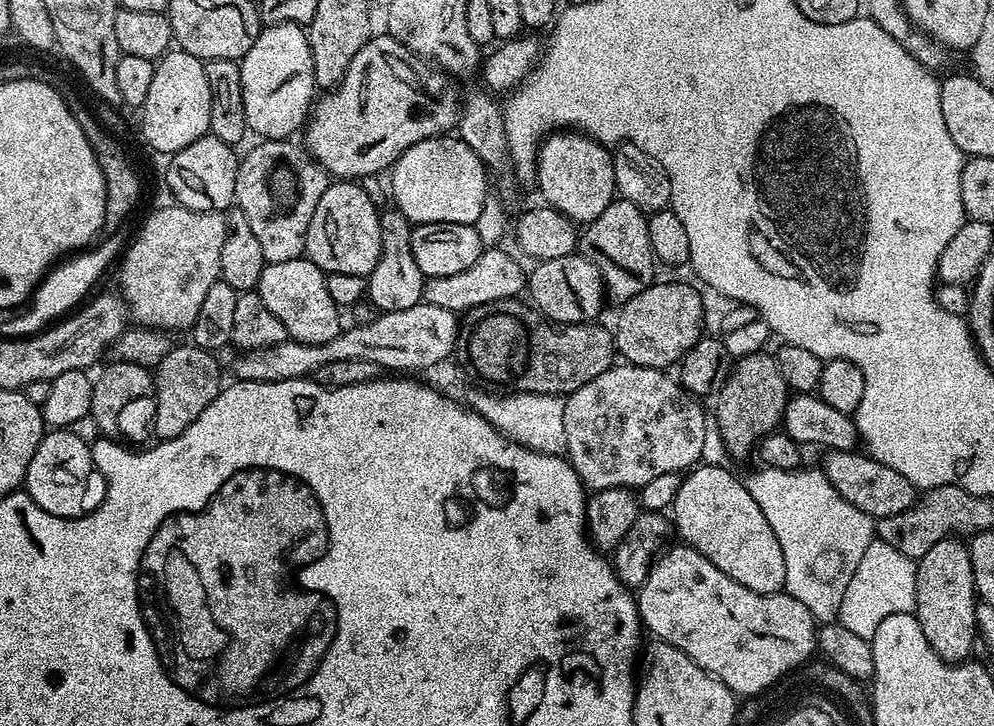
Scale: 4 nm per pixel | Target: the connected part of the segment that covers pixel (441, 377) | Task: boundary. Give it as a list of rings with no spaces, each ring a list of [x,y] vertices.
[[[449,358],[442,362],[434,362],[434,366],[426,369],[427,383],[433,386],[448,384],[447,391],[455,399],[467,402],[472,411],[477,412],[482,418],[486,418],[486,422],[493,424],[509,440],[515,440],[517,444],[532,448],[535,452],[548,452],[551,456],[561,455],[565,451],[566,422],[564,421],[564,400],[561,397],[534,394],[533,392],[511,394],[497,394],[492,390],[476,392],[477,385],[470,379],[465,365],[463,363],[455,364],[454,361],[455,359]]]

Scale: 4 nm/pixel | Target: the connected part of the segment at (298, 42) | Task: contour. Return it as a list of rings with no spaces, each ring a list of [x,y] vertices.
[[[299,24],[261,27],[254,46],[239,61],[242,74],[242,106],[248,132],[266,140],[288,140],[305,127],[318,87],[308,33]]]

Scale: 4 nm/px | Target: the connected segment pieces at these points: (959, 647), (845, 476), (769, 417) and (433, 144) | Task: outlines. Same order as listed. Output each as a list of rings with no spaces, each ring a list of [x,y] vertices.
[[[960,538],[934,542],[934,547],[916,565],[916,621],[926,634],[926,642],[944,659],[945,664],[967,661],[978,633],[975,610],[978,603],[972,556],[968,544]]]
[[[828,450],[823,453],[822,470],[828,475],[828,481],[850,502],[850,506],[858,506],[865,515],[879,518],[890,514],[902,514],[902,510],[910,510],[910,506],[918,498],[918,489],[898,470],[875,460],[873,456],[860,450],[838,452]]]
[[[767,351],[741,355],[741,360],[731,365],[726,382],[715,393],[716,412],[714,418],[720,427],[722,442],[729,457],[753,455],[754,449],[764,436],[781,427],[784,407],[790,399],[790,389],[775,355]]]
[[[456,134],[431,136],[406,150],[390,169],[392,175],[392,200],[394,208],[401,212],[413,225],[417,224],[471,224],[478,222],[484,205],[490,199],[486,165],[466,146]]]

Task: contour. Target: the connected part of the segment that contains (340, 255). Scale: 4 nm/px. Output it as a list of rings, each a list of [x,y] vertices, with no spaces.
[[[336,180],[329,183],[328,189],[322,194],[322,198],[318,198],[318,206],[314,206],[314,218],[310,218],[310,226],[306,230],[306,242],[304,243],[304,250],[307,259],[313,260],[314,263],[326,274],[333,272],[334,274],[354,274],[355,276],[363,276],[367,278],[378,264],[380,254],[380,238],[379,238],[379,218],[381,209],[376,209],[376,204],[372,201],[370,193],[364,189],[365,185],[360,182],[353,182],[350,180]]]

